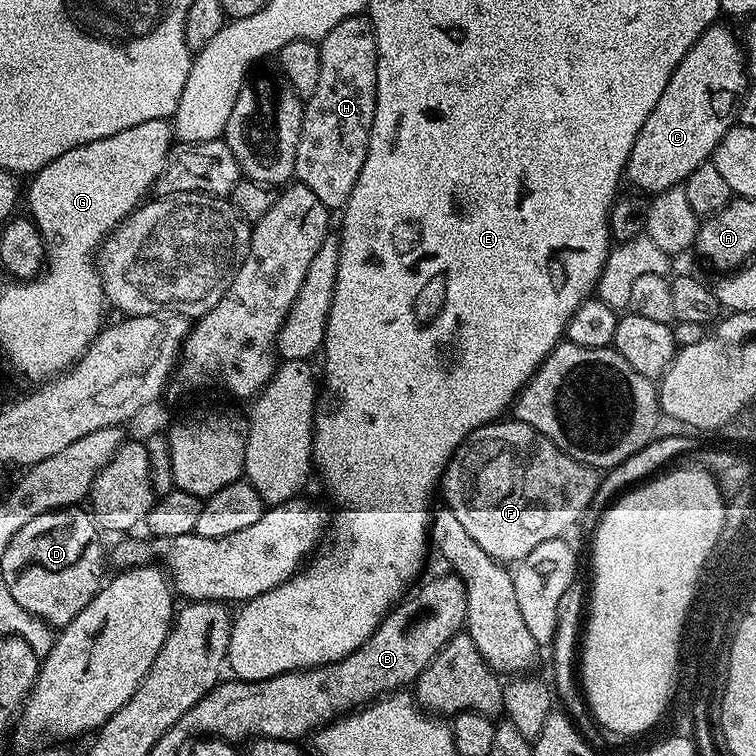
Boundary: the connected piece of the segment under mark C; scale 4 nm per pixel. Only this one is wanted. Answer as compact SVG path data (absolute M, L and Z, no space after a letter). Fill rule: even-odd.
M713 24L700 35L694 46L690 46L686 58L678 62L670 82L666 82L666 90L662 90L658 106L654 106L650 118L642 122L642 130L638 130L638 138L634 138L634 150L630 150L626 169L627 183L629 180L636 187L633 189L644 194L655 194L683 185L684 179L694 174L698 166L711 161L718 142L722 142L724 135L737 123L738 109L750 87L750 77L745 71L745 49L741 41L736 41L735 34L730 29L723 28L722 24Z

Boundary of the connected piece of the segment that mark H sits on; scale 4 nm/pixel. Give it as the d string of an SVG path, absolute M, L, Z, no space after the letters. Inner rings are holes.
M364 14L346 18L338 22L338 26L334 26L334 30L330 30L330 34L326 34L324 39L319 41L319 46L322 66L318 70L318 86L314 86L314 94L307 97L304 104L304 129L300 131L294 176L318 197L322 206L329 210L340 210L350 198L354 182L358 182L358 174L362 174L362 166L368 153L370 130L374 122L378 54L372 22Z

